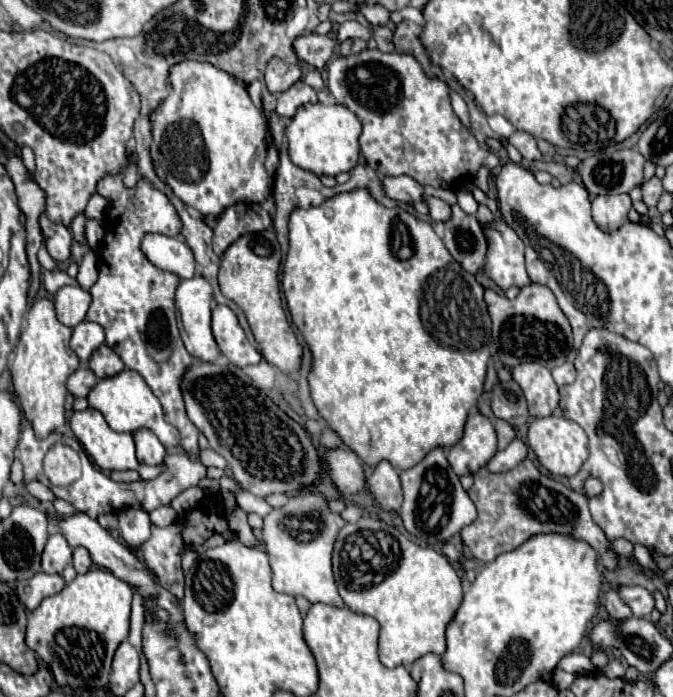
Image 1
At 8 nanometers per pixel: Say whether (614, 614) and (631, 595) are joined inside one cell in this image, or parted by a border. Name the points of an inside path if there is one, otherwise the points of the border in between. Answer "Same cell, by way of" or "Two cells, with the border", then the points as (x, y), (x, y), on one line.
Two cells, with the border (614, 587), (622, 603), (625, 603), (630, 608), (630, 611), (632, 611), (632, 616)

